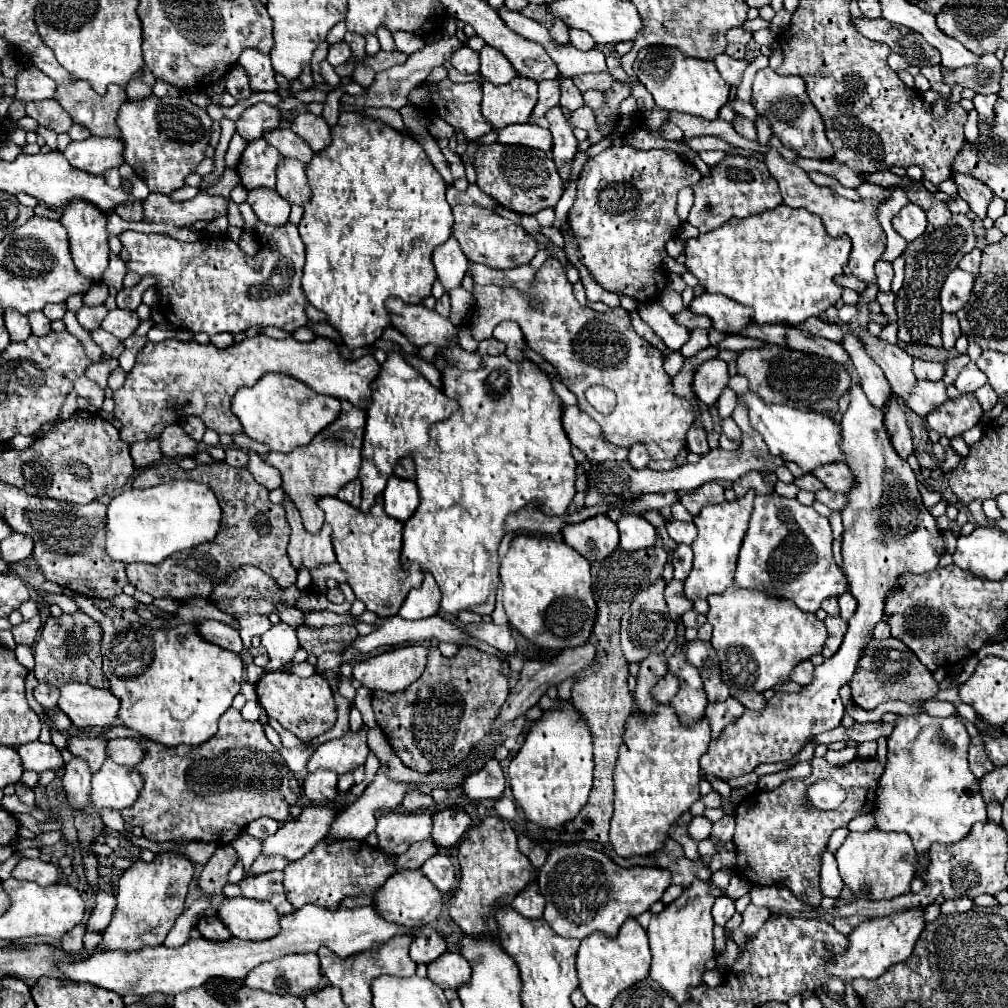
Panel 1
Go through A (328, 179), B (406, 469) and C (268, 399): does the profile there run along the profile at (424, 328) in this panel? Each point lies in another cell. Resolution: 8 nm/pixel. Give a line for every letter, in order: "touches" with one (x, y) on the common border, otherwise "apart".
A: touches (402, 302)
B: apart
C: apart

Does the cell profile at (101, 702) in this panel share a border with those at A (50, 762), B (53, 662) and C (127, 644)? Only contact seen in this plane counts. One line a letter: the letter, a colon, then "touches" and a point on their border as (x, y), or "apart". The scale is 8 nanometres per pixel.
A: apart
B: touches (84, 683)
C: touches (119, 702)

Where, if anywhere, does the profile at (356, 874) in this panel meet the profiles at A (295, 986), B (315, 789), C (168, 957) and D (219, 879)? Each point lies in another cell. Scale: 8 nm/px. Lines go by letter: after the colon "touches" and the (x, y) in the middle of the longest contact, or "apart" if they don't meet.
A: apart
B: apart
C: touches (317, 905)
D: apart

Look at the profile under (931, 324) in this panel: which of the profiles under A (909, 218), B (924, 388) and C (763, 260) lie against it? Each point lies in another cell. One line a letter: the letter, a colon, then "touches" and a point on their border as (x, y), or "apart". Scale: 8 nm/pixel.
A: touches (926, 219)
B: apart
C: apart

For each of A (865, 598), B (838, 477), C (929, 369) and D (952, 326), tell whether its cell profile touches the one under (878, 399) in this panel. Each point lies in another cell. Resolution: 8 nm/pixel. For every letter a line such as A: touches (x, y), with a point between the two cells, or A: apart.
A: touches (869, 400)
B: apart
C: apart
D: apart

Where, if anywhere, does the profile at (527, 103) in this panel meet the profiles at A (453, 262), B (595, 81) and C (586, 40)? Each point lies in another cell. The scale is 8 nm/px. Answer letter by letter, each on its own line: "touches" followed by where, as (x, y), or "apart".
A: apart
B: apart
C: apart

